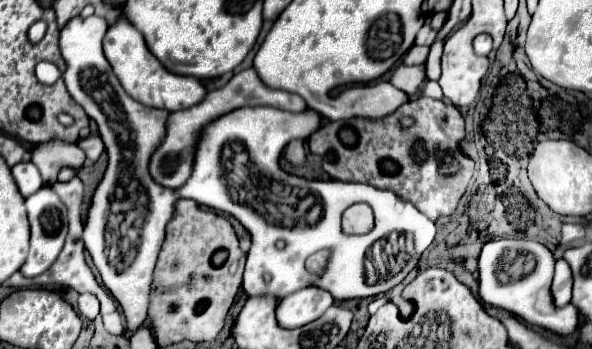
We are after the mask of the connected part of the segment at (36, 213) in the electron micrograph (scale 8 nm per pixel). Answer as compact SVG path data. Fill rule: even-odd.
M43 186L33 196L29 196L29 200L25 200L25 206L27 206L27 202L29 202L31 248L29 248L29 256L27 256L25 264L21 266L21 274L23 276L39 276L45 270L49 270L49 266L57 260L57 256L63 248L63 242L67 236L67 212L65 212L65 206L61 204L59 196L49 186Z

